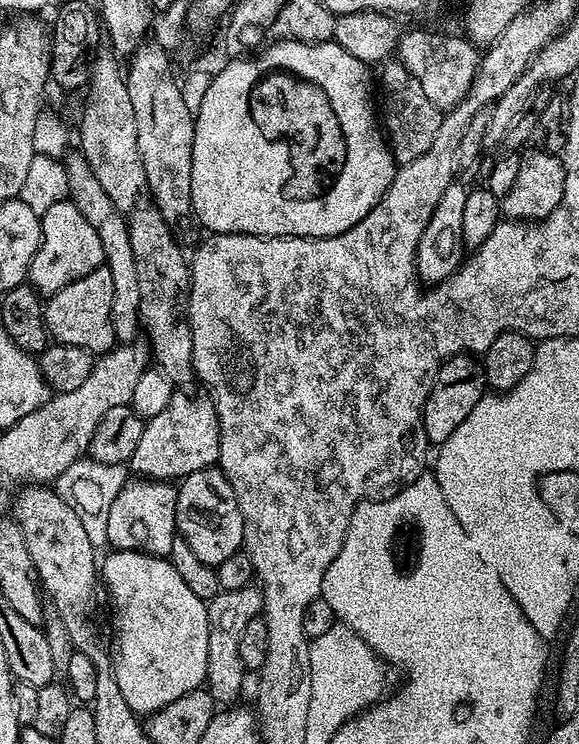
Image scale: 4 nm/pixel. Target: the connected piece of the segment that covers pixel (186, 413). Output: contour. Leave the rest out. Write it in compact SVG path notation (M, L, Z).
M173 391L170 402L156 416L147 417L142 438L138 446L134 446L134 454L130 461L135 475L149 480L167 480L169 482L179 481L181 478L194 474L203 468L211 468L220 459L220 427L216 411L211 399L207 395L191 396L191 391Z

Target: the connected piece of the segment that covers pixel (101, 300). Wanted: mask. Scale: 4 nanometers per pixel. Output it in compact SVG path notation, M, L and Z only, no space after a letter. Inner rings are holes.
M101 266L86 278L78 278L78 282L70 282L58 294L47 297L44 306L44 324L48 328L49 337L55 343L78 346L93 354L103 354L112 351L117 343L116 331L110 322L110 302L114 302L114 278L110 278L110 270L107 266Z

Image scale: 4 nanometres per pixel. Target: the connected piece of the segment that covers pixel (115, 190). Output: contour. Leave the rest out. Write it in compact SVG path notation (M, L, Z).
M97 51L92 61L92 73L88 75L87 92L88 105L80 120L79 151L86 158L90 170L94 170L94 178L98 178L117 212L127 214L141 203L143 196L140 195L145 195L148 183L142 154L138 154L134 102L130 102L130 90L121 61L111 51Z

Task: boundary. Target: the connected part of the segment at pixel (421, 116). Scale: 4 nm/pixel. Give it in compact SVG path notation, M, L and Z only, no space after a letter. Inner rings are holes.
M389 58L379 65L378 88L384 91L384 108L382 104L382 128L386 133L392 156L397 165L414 162L414 158L422 158L426 150L434 142L434 134L438 134L442 110L426 98L422 86L418 86L418 78L410 74L410 70L399 59Z

